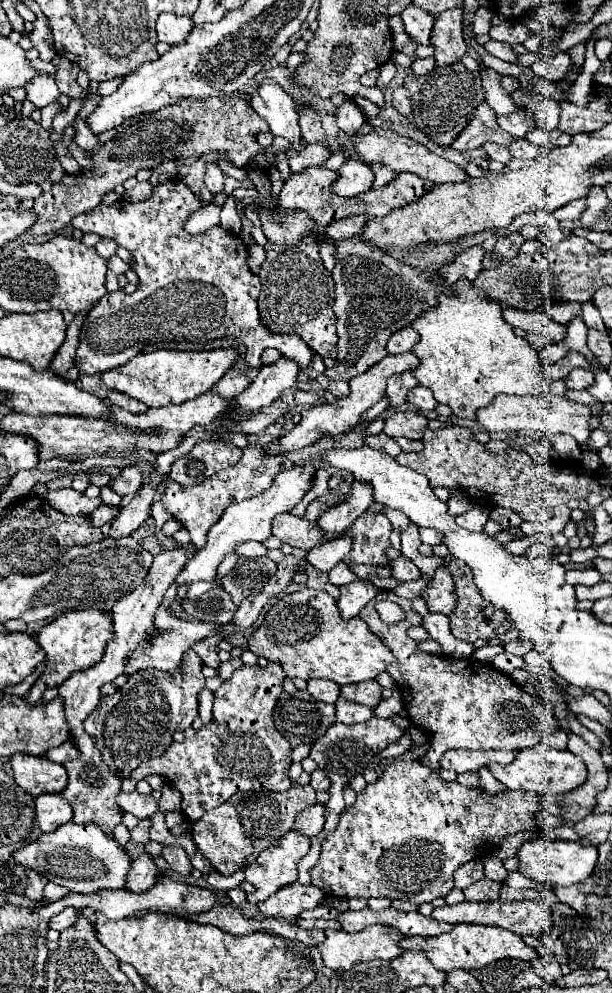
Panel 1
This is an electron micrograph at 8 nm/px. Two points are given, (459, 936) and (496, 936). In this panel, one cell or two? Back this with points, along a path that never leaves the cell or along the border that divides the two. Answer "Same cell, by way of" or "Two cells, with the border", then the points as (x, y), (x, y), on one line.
Same cell, by way of (479, 938)

